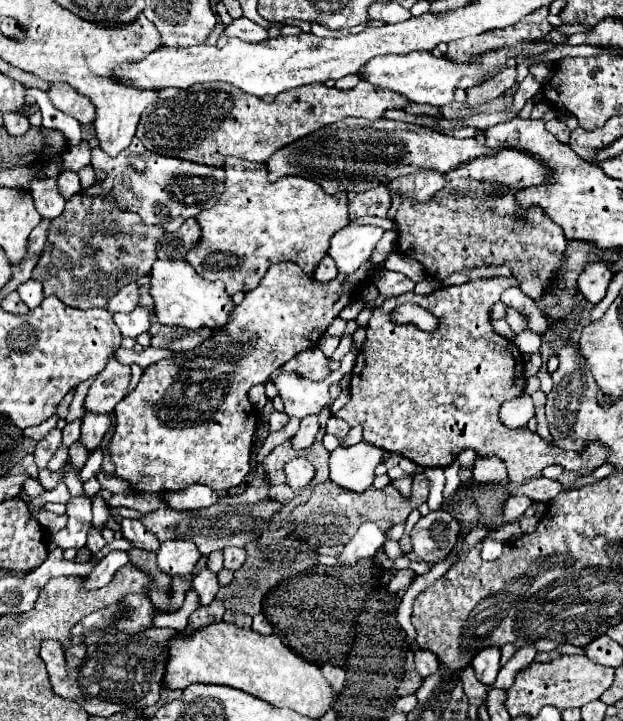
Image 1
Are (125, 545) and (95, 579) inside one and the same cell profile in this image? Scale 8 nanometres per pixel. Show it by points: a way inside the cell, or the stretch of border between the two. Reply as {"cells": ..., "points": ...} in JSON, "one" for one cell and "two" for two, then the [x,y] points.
{"cells":"two","points":[[98,563],[103,558],[105,558],[105,556],[107,556],[109,552],[113,552],[115,550],[122,550],[123,552],[128,552]]}

